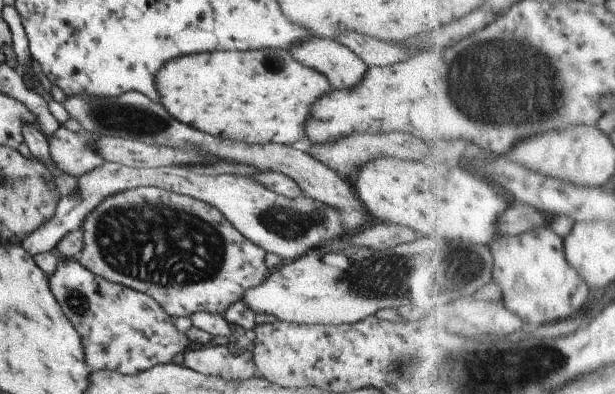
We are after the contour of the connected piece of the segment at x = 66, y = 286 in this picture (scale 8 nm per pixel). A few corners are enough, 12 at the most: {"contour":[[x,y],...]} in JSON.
{"contour":[[58,261],[47,283],[94,370],[195,345],[150,295]]}

